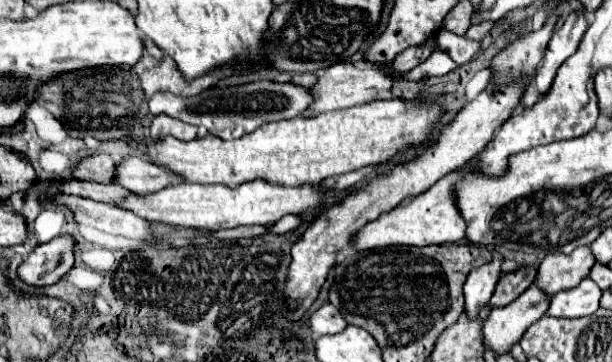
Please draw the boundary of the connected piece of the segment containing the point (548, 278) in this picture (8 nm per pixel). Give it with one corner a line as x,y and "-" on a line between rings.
576,248
570,256
566,254
548,254
536,276
536,286
540,286
548,296
554,296
560,290
578,286
596,264
590,248

